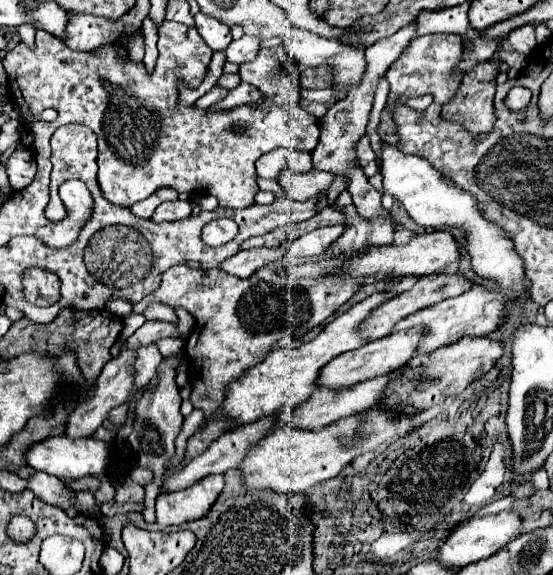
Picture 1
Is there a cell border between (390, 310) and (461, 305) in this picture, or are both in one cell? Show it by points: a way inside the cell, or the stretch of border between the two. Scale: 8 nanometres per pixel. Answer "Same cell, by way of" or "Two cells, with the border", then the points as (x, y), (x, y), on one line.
Two cells, with the border (391, 333), (395, 325), (400, 320), (406, 318), (406, 316), (448, 298), (460, 296), (460, 294), (464, 294), (464, 292), (467, 292), (475, 285)

